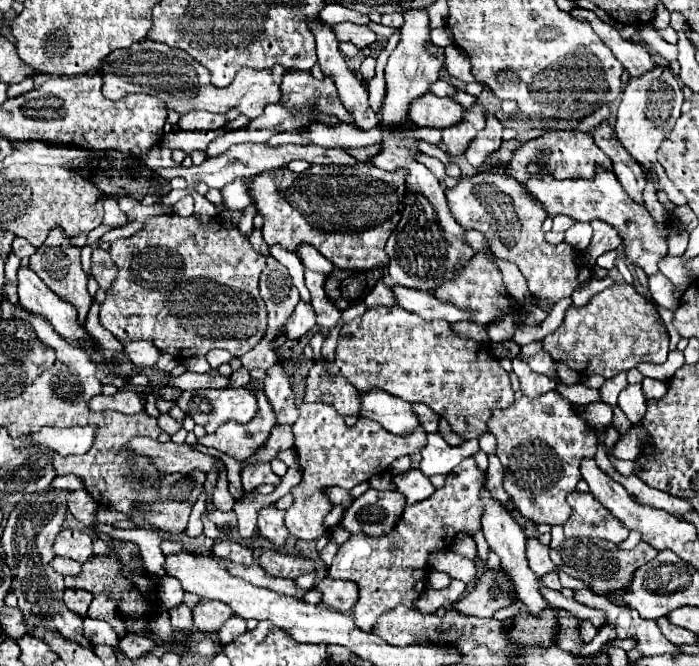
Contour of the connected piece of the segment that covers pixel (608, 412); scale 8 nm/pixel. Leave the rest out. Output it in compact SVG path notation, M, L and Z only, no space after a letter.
M592 402L588 406L576 406L576 412L580 418L584 418L592 428L596 430L602 430L610 424L612 420L612 408L604 402Z

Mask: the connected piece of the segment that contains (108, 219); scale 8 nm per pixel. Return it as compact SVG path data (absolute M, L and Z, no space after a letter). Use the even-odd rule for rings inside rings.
M106 198L104 200L104 224L108 224L108 226L124 226L124 224L128 224L128 218L118 208L116 198Z

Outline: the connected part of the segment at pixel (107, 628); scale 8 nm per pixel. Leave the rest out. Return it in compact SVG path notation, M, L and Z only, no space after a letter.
M84 618L84 626L86 626L86 638L90 638L94 642L94 646L100 646L100 644L108 644L114 648L118 646L120 638L108 622Z

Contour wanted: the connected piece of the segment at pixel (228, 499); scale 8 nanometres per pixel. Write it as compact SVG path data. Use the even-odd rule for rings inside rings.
M218 458L218 460L222 462L222 470L218 474L216 487L212 495L212 501L218 510L226 512L233 509L235 499L232 497L228 489L226 466L220 458Z

